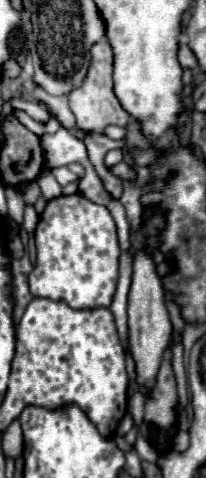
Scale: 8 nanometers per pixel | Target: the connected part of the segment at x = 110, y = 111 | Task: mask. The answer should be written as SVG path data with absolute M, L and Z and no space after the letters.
M106 40L94 44L92 46L92 64L90 64L88 76L84 80L84 86L76 88L68 94L70 108L78 120L76 126L82 130L102 132L106 124L128 124L128 120L130 120L128 112L120 106L120 102L112 90L112 62L114 62L114 56L112 56L110 44L106 44Z

